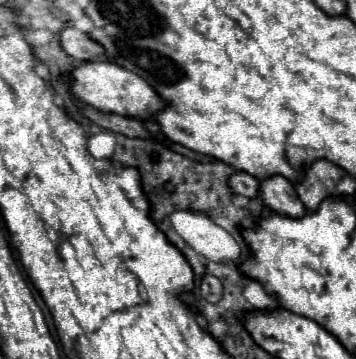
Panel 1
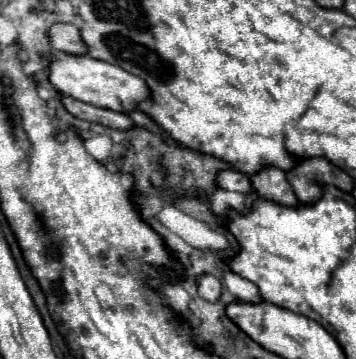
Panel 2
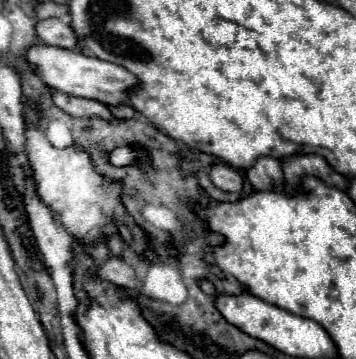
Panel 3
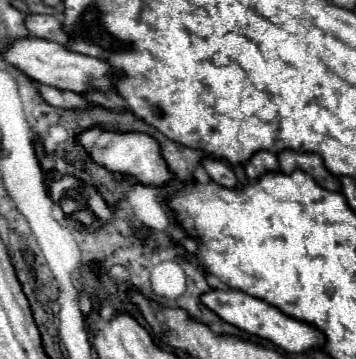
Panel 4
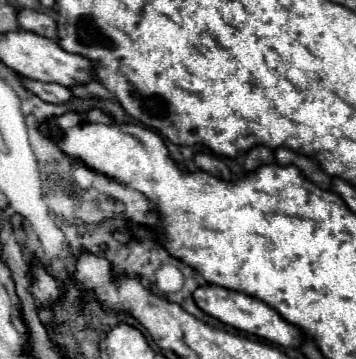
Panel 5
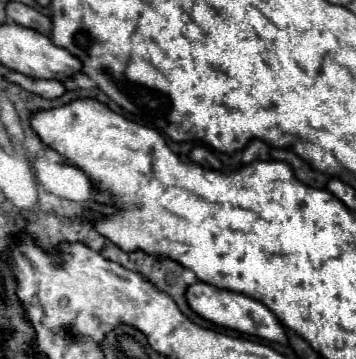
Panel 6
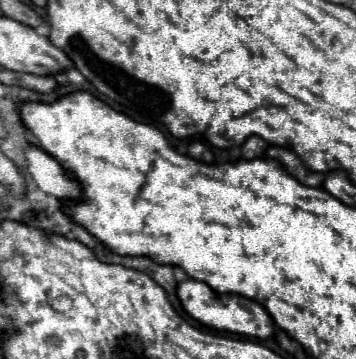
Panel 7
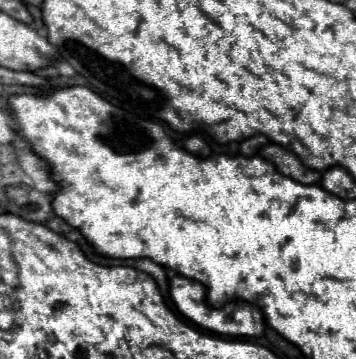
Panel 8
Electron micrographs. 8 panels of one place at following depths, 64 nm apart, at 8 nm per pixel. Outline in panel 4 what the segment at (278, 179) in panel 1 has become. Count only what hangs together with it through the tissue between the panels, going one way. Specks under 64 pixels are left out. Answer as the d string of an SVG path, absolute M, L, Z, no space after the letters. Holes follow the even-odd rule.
M256 152L252 156L252 160L246 164L246 176L250 180L258 180L260 176L268 174L268 172L278 172L278 156L272 152Z

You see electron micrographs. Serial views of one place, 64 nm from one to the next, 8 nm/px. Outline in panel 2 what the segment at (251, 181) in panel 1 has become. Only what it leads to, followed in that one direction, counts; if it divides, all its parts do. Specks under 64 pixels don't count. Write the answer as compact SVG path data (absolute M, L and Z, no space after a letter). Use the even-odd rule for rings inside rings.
M224 170L224 172L220 172L218 184L224 190L234 190L234 192L240 192L240 194L250 194L250 190L252 190L250 176L242 174L238 170Z

